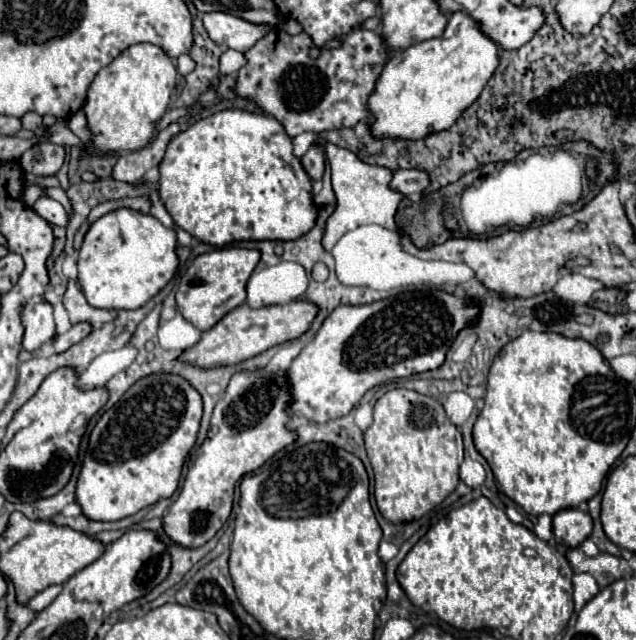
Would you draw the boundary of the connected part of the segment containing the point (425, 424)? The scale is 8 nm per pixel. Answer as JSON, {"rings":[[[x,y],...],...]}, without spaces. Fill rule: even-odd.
{"rings":[[[405,388],[385,392],[373,406],[373,418],[373,424],[365,430],[365,448],[373,466],[373,474],[377,474],[375,504],[383,518],[391,520],[393,524],[417,520],[441,504],[457,486],[459,466],[463,462],[461,432],[455,424],[447,422],[447,414],[443,414],[439,400]]]}

